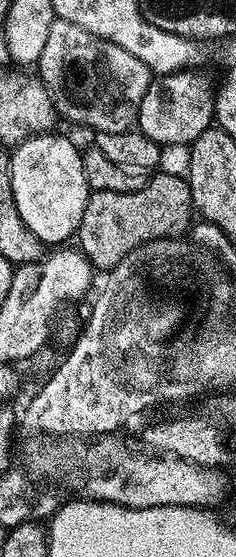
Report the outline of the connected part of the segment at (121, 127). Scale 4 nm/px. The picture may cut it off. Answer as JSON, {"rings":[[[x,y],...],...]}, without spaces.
{"rings":[[[55,18],[49,25],[49,37],[45,40],[45,50],[37,64],[38,78],[43,80],[52,96],[64,99],[57,111],[71,123],[84,123],[92,127],[92,132],[121,133],[128,130],[133,112],[141,105],[145,89],[149,89],[153,72],[133,53],[125,53],[121,45],[105,41],[81,25],[73,25],[64,19]]]}

